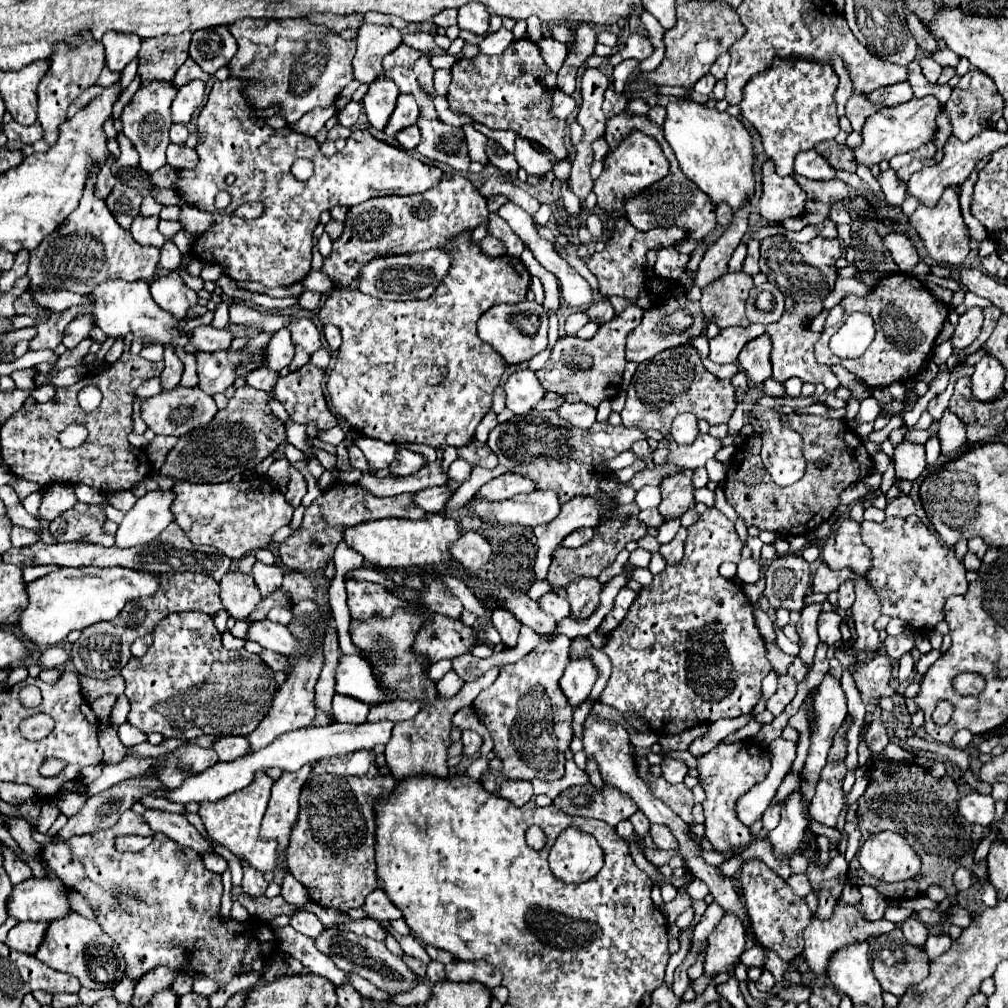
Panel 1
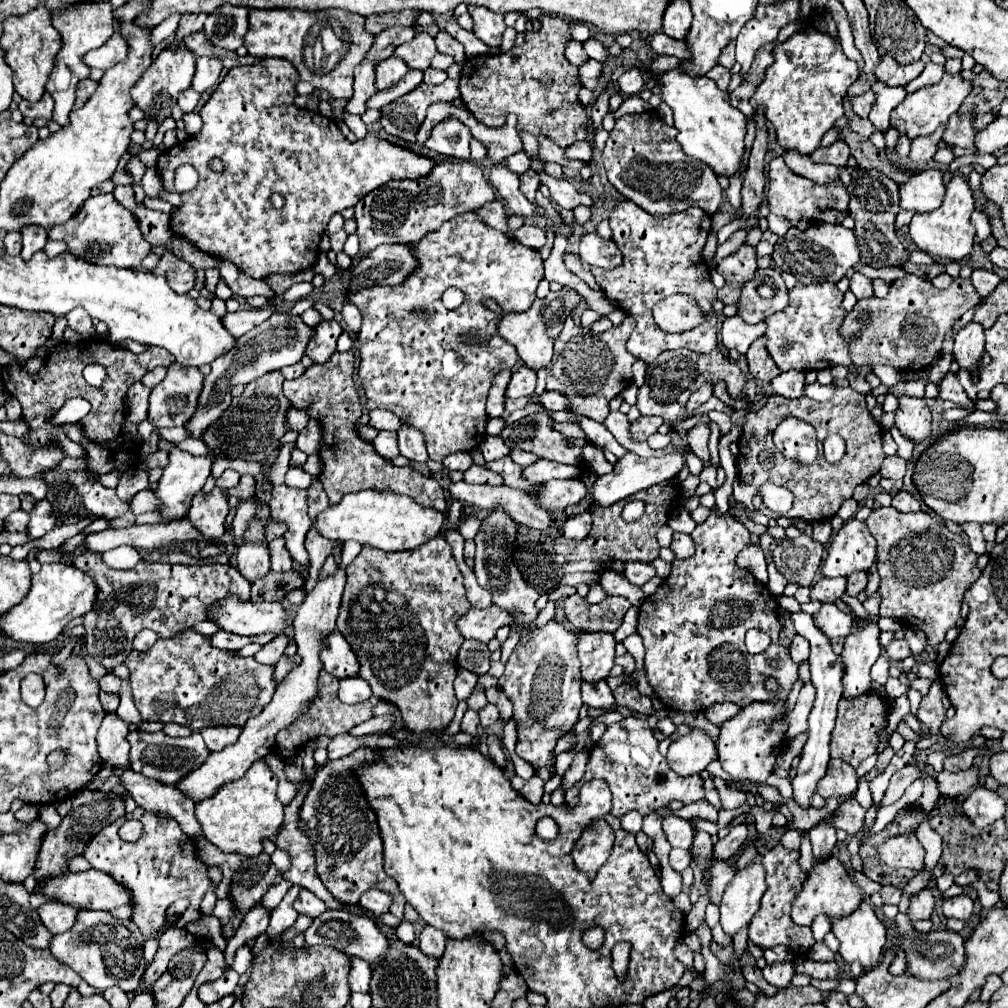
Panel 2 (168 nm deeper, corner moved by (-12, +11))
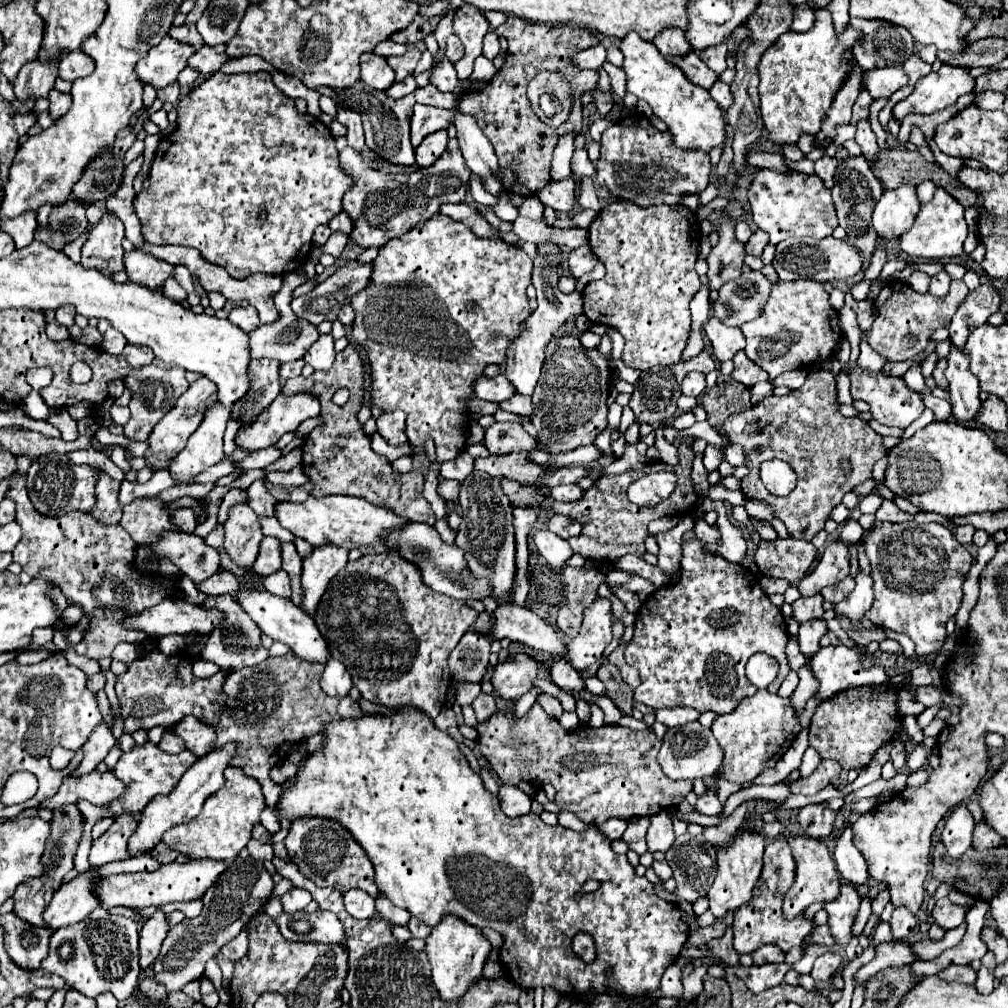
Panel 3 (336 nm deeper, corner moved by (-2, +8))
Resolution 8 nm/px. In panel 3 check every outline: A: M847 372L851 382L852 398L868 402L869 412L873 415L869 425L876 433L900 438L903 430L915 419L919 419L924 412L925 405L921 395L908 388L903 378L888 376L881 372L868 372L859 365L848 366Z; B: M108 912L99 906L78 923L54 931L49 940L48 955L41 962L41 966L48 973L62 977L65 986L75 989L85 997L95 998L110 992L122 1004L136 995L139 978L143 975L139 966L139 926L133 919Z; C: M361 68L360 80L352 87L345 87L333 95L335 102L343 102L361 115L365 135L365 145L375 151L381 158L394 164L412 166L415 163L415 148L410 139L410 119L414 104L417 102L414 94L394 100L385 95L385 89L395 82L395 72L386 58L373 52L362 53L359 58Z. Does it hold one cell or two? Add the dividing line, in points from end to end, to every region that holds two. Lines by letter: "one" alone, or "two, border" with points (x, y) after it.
A: two, border (872, 418), (882, 424), (903, 429)
B: one
C: two, border (359, 81), (374, 89), (384, 90)

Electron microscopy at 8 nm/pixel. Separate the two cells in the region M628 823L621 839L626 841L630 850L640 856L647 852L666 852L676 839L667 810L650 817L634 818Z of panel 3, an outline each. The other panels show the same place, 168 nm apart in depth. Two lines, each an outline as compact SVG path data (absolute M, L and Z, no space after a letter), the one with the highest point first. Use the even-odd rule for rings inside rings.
M667 810L651 815L650 827L648 827L646 841L648 843L648 852L666 852L676 839L674 829L672 829L672 820Z
M638 817L629 821L628 827L621 837L626 841L629 849L640 856L648 852L646 835L648 827L650 827L649 819L649 817Z

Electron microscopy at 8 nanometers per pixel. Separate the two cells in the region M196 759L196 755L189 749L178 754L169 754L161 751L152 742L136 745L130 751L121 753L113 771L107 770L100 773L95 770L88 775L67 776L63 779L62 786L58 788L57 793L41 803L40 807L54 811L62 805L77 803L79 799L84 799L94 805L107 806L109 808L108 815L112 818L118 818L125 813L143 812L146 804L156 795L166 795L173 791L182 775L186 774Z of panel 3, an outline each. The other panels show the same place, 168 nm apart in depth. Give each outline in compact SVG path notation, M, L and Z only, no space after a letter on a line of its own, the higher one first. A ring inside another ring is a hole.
M152 742L136 745L130 751L122 752L113 772L116 778L120 778L126 784L127 791L117 801L107 804L108 815L112 818L118 818L125 813L143 812L146 804L156 795L166 795L173 791L182 775L186 774L186 771L196 762L196 759L196 755L189 749L185 749L178 754L169 754L161 751Z
M95 770L88 775L67 776L57 793L41 803L40 807L54 811L62 805L77 803L79 799L88 800L94 805L107 806L121 798L125 791L126 784L120 778L116 778L113 771L100 773Z

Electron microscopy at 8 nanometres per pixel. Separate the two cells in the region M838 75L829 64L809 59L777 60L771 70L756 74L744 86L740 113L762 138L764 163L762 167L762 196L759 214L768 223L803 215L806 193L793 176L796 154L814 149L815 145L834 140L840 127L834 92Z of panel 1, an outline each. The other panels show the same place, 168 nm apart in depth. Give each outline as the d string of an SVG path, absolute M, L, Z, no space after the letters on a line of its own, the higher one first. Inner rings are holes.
M809 59L777 60L771 70L756 74L744 86L740 113L762 138L764 157L775 164L781 177L793 174L796 154L814 149L815 145L834 140L840 127L834 92L838 75L829 64Z
M769 158L764 159L762 167L762 196L759 214L768 223L780 223L784 219L803 215L806 193L793 174L781 177L775 164Z

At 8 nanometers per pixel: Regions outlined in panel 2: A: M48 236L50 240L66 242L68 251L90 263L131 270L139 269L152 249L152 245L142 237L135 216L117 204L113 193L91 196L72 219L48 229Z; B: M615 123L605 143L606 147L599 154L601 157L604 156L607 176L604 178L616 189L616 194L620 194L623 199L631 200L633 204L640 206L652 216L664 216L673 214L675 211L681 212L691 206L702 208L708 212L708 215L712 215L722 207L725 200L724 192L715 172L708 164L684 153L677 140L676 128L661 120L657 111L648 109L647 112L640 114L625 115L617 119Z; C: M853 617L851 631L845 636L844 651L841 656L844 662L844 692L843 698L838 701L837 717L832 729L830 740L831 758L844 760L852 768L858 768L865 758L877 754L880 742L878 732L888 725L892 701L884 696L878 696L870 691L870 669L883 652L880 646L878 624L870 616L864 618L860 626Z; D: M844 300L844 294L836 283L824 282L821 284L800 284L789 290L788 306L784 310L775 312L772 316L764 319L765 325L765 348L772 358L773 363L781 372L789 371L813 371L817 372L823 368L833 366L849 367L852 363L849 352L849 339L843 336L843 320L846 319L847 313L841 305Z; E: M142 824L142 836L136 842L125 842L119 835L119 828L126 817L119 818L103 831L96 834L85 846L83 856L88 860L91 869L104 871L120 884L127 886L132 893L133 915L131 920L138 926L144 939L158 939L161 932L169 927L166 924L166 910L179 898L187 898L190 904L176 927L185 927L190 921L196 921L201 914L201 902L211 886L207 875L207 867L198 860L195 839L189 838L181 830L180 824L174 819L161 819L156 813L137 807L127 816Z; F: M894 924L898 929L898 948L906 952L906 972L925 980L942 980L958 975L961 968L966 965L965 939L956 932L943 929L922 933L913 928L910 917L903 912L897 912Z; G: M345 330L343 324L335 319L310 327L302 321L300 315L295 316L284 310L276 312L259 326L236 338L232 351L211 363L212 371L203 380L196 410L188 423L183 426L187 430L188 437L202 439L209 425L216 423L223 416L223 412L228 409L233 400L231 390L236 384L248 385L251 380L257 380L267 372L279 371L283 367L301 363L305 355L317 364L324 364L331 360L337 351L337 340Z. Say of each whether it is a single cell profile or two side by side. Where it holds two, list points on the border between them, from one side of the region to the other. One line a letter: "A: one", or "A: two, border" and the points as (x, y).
A: one
B: one
C: two, border (868, 692), (864, 691), (853, 697), (843, 698)
D: one
E: one
F: one
G: two, border (314, 327), (314, 334), (307, 344), (304, 351), (305, 354)

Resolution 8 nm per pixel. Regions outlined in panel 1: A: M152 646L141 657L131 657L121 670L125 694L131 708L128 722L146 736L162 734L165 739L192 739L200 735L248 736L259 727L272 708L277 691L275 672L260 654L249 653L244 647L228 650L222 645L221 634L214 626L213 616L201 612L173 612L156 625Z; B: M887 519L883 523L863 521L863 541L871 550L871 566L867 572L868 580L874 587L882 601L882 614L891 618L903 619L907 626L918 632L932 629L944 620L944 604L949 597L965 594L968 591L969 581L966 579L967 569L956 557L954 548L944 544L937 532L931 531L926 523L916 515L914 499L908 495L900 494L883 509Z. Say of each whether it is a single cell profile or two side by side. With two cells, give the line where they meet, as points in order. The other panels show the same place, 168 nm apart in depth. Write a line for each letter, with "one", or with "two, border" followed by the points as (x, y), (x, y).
A: one
B: two, border (914, 514), (900, 516), (887, 517)

